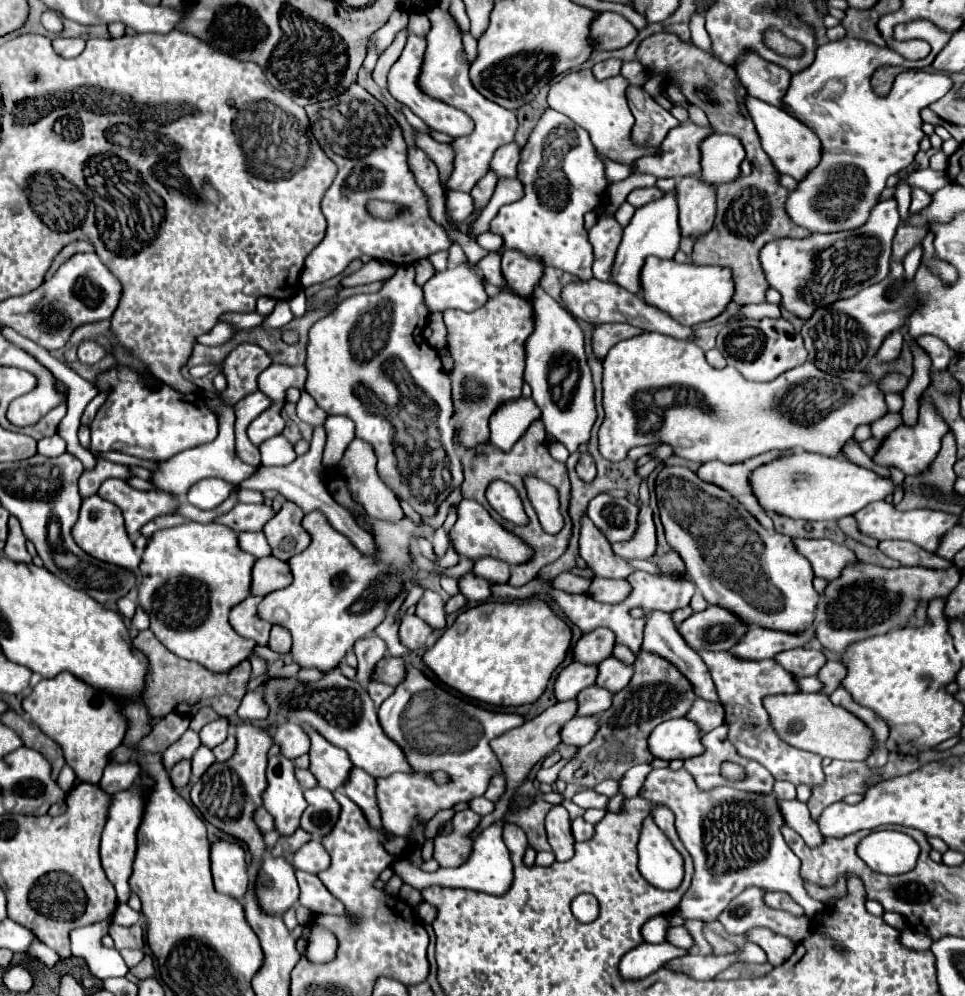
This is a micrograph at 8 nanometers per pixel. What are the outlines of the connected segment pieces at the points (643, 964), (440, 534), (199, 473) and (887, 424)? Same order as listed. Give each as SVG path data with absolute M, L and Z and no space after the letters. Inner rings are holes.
M641 942L619 960L619 976L623 980L643 980L649 974L657 972L663 962L683 954L687 954L687 950L675 948L669 942L661 942L661 944Z
M443 526L440 527L437 531L435 531L435 536L433 536L433 552L435 552L435 556L437 556L437 562L443 558L443 554L447 552L447 536L445 536L445 532L443 532Z
M211 394L209 400L207 400L209 408L215 410L219 416L221 416L221 424L219 424L219 436L211 442L211 444L203 444L203 446L197 446L197 448L191 448L191 450L185 450L165 462L159 464L157 472L153 472L153 484L163 490L163 492L169 492L173 496L183 496L189 486L193 486L195 482L203 480L203 478L221 478L221 480L227 480L231 484L241 484L243 480L247 480L249 476L253 476L257 472L257 466L249 466L245 462L241 462L235 454L235 434L233 434L233 422L235 422L235 414L233 414L233 406L225 404L223 400L217 398L217 394Z
M900 412L887 413L882 418L874 421L871 424L872 437L878 440L883 440L889 432L902 424Z

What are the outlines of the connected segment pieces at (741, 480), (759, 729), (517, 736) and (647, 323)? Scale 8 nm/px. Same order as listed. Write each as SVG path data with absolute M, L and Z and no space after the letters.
M767 452L761 456L755 456L751 460L745 460L741 464L723 464L723 462L705 462L699 466L697 476L701 476L701 480L709 480L711 484L717 484L719 488L725 488L725 492L729 494L745 494L751 492L749 490L749 474L751 470L755 470L757 466L781 456L785 452Z
M701 652L703 662L707 664L711 678L715 682L717 694L725 708L725 724L729 726L729 740L737 748L741 756L757 760L763 764L775 780L789 780L793 786L821 786L825 782L825 774L821 770L821 756L793 748L785 744L771 728L769 714L763 708L761 700L769 694L791 694L797 692L795 678L783 670L773 660L737 660L729 652Z
M575 700L557 702L557 704L553 704L551 708L547 708L545 712L541 712L539 716L527 720L523 726L513 728L513 730L509 730L509 732L501 734L499 738L493 738L493 740L489 742L491 748L493 748L493 752L497 754L497 758L499 758L499 762L501 762L501 768L503 768L503 774L505 774L505 780L507 780L507 790L505 790L505 794L503 794L501 799L495 804L495 810L491 814L482 817L480 824L471 834L473 840L489 825L505 817L509 808L507 804L510 803L511 796L513 796L515 790L523 784L523 780L529 776L531 768L533 768L539 760L543 760L547 754L551 754L551 752L557 748L557 744L561 742L559 732L561 732L561 728L563 728L563 724L575 716L575 710L577 710L577 702L575 702Z
M597 278L591 280L577 280L577 282L569 282L567 286L563 286L561 290L561 302L565 304L565 308L569 308L569 312L575 318L581 318L589 324L605 324L605 322L625 322L631 324L635 328L641 328L645 332L661 332L665 336L673 336L675 340L695 340L695 332L693 328L681 326L677 324L673 318L669 318L665 312L659 312L657 308L647 306L639 294L633 294L613 282L601 282Z

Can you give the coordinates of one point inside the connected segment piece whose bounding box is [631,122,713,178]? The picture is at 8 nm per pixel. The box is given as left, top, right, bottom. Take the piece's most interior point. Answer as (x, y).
(678, 156)

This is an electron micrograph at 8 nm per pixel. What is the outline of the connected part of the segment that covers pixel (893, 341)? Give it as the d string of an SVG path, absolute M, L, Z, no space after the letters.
M891 332L885 342L881 344L879 352L877 352L877 360L879 362L891 362L899 356L901 352L901 346L903 346L903 338L901 338L901 332Z

